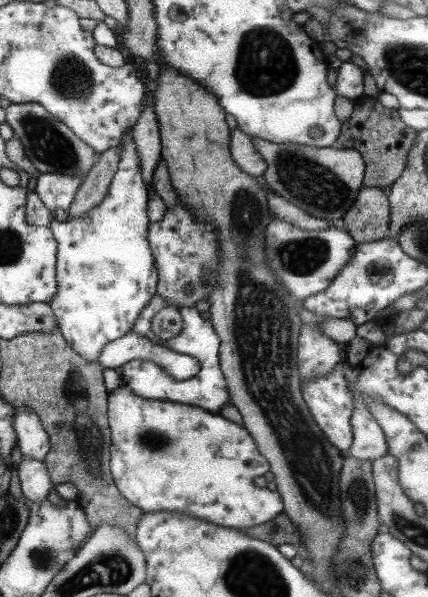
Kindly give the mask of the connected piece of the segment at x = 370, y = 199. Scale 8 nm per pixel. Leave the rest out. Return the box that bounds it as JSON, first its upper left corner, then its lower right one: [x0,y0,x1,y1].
[340,186,391,243]

